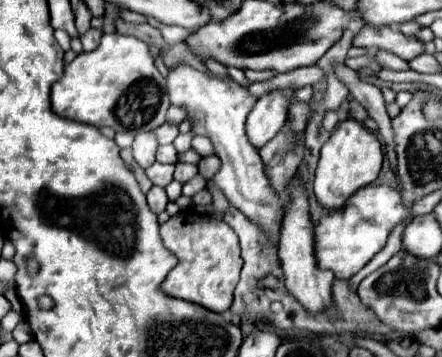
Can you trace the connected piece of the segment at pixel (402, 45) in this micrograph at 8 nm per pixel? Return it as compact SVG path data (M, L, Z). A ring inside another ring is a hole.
M364 24L358 34L352 40L354 46L362 46L362 48L382 48L388 50L396 56L400 56L402 60L412 60L414 54L420 56L424 52L424 44L420 40L416 40L414 36L404 36L398 30L392 30L388 26L384 28L376 28L370 24Z

